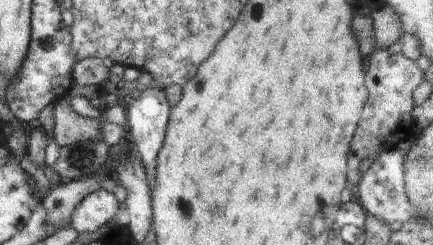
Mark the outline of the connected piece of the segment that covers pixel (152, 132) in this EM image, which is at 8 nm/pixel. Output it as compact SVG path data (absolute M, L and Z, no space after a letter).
M150 86L141 89L141 96L127 108L126 128L131 132L131 140L135 143L138 159L143 162L147 180L153 182L157 174L157 154L163 148L170 117L170 106L162 88Z

